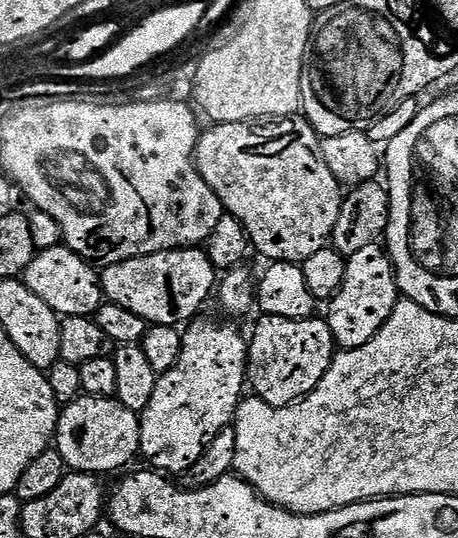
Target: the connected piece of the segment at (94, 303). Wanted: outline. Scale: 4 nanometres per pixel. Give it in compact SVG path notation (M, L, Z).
M64 245L49 247L46 251L38 250L33 259L26 265L23 282L35 297L47 301L58 317L66 315L96 316L103 302L101 276L98 268L90 260L79 257Z

